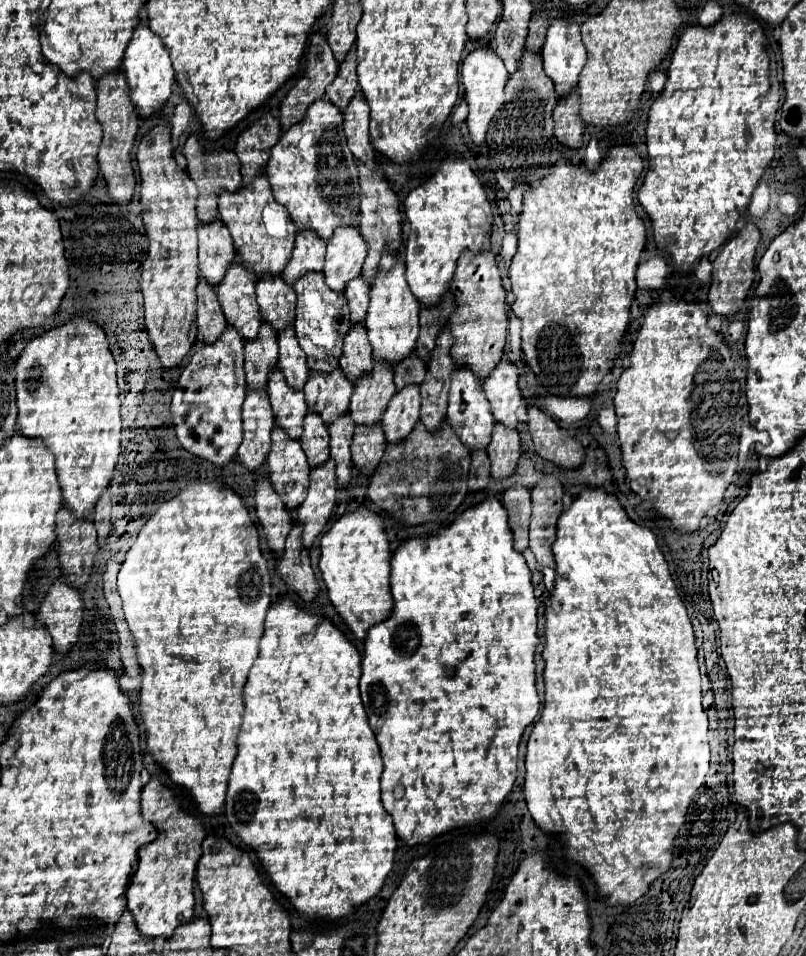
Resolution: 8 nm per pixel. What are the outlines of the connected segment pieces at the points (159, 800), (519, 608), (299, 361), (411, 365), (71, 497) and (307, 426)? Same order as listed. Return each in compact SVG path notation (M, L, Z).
M158 779L142 791L142 817L158 829L156 841L140 849L138 869L128 885L126 899L128 911L134 917L138 931L146 937L172 937L174 929L188 923L194 917L194 871L202 855L204 825L198 817L184 811L174 793Z
M488 497L478 507L466 509L462 515L458 515L454 519L454 523L450 527L444 527L438 535L432 535L426 539L404 541L392 557L390 585L392 585L392 597L394 597L394 611L392 611L390 619L374 625L368 631L368 637L364 641L360 693L362 693L362 703L366 709L370 727L376 735L378 745L380 745L380 755L384 761L384 773L382 773L382 781L380 781L382 803L384 803L384 809L394 819L396 835L410 847L424 845L430 839L448 833L450 829L458 829L458 827L494 819L496 813L502 809L504 799L508 797L508 793L514 787L514 781L518 775L516 759L518 759L520 737L540 711L540 699L536 693L536 665L534 665L536 647L540 643L540 639L538 639L538 603L532 593L530 575L532 573L526 567L522 553L514 551L514 547L512 547L512 531L508 527L506 509L494 497Z
M288 327L278 335L278 345L280 345L278 367L280 371L284 371L284 379L288 379L290 387L302 391L304 379L308 379L308 365L306 365L306 355L298 345L294 327Z
M410 355L408 359L404 359L402 363L398 363L394 367L394 383L396 383L396 391L402 391L404 387L416 383L420 385L424 381L424 363L416 357L416 355Z
M74 317L70 323L34 337L16 361L18 431L24 437L42 439L56 457L56 473L62 489L62 503L76 519L94 519L94 507L102 489L110 485L120 455L120 399L116 385L116 363L108 349L104 331L86 319Z
M308 413L304 419L304 435L302 435L302 447L308 459L310 469L318 467L320 463L326 463L330 459L330 449L328 449L328 429L324 425L324 421L320 419L320 415L316 413Z

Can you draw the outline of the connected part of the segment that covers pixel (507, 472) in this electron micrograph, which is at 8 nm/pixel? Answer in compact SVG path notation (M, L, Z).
M496 423L492 433L492 443L488 447L488 457L492 463L492 477L506 479L516 473L520 459L520 437L518 431L508 431L508 427Z

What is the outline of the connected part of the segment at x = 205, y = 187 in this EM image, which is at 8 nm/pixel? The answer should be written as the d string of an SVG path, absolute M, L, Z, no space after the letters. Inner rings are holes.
M192 135L186 141L184 157L188 159L188 173L198 185L198 221L200 223L212 223L212 219L218 219L218 195L222 191L238 191L240 189L240 161L234 155L234 151L206 151L200 137Z

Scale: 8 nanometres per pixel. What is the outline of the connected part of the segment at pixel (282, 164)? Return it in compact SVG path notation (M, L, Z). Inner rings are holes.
M316 101L306 119L290 127L272 149L266 167L276 203L284 205L298 231L314 231L328 241L336 227L358 225L360 187L356 159L348 149L340 109L330 101Z

